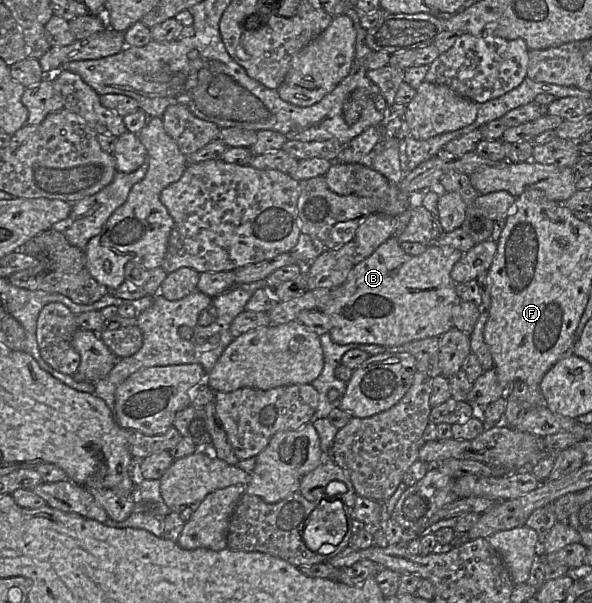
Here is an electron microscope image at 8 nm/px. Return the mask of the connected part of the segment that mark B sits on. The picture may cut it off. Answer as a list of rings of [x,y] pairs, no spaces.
[[[425,191],[414,192],[409,196],[409,208],[397,216],[394,235],[382,243],[370,256],[359,258],[345,282],[332,288],[327,306],[322,310],[332,322],[329,331],[333,342],[346,344],[376,344],[381,346],[399,346],[415,340],[440,337],[453,327],[451,310],[458,294],[456,283],[451,277],[454,265],[461,259],[463,252],[449,246],[431,245],[420,255],[407,254],[399,241],[399,236],[407,227],[411,210],[421,205]]]

